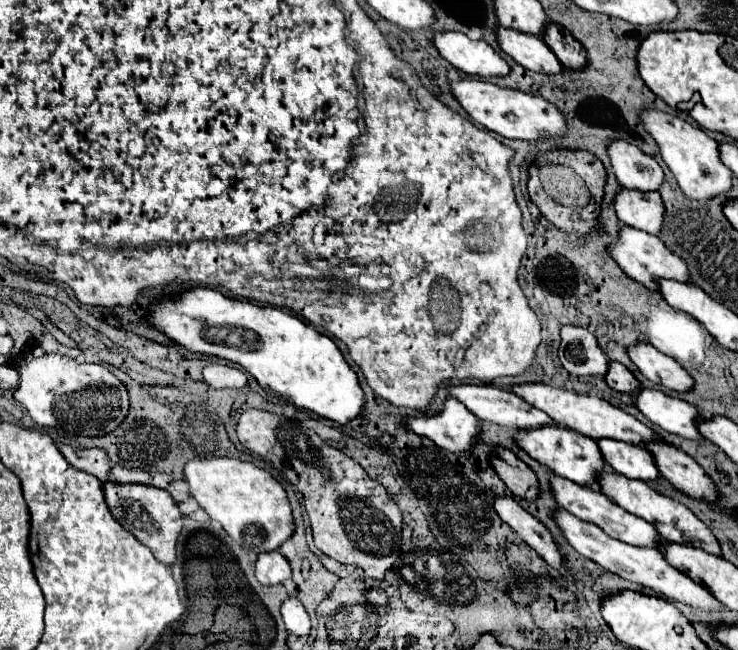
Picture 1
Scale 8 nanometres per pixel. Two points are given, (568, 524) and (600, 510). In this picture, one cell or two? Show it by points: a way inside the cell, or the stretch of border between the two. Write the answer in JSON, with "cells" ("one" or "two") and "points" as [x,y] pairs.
{"cells":"two","points":[[562,508],[578,517],[578,519],[582,519],[582,521],[594,523],[602,531],[605,531],[606,535],[611,535],[614,539],[624,542]]}

